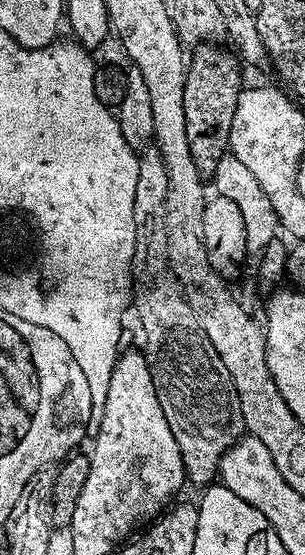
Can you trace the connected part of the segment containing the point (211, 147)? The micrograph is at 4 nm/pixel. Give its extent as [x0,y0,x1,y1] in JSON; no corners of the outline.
[182,43,242,179]

